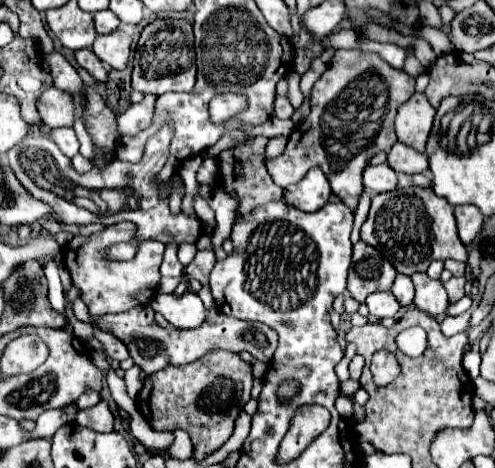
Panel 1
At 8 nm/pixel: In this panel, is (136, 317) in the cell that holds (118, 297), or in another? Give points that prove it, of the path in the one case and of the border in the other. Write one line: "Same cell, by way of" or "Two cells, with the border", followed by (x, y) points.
Two cells, with the border (93, 320), (95, 318), (107, 314), (118, 314), (128, 312), (129, 310), (131, 310), (131, 308), (136, 308), (137, 306), (142, 306), (150, 303)

